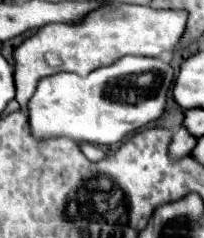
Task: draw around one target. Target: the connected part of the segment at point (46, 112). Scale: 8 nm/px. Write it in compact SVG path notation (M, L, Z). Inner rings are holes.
M121 57L109 67L99 67L89 75L81 77L77 73L55 73L41 79L35 95L29 101L29 123L37 139L43 137L69 137L77 143L89 141L95 145L115 145L131 131L145 127L147 123L159 119L165 111L167 91L173 81L173 67L155 57Z

